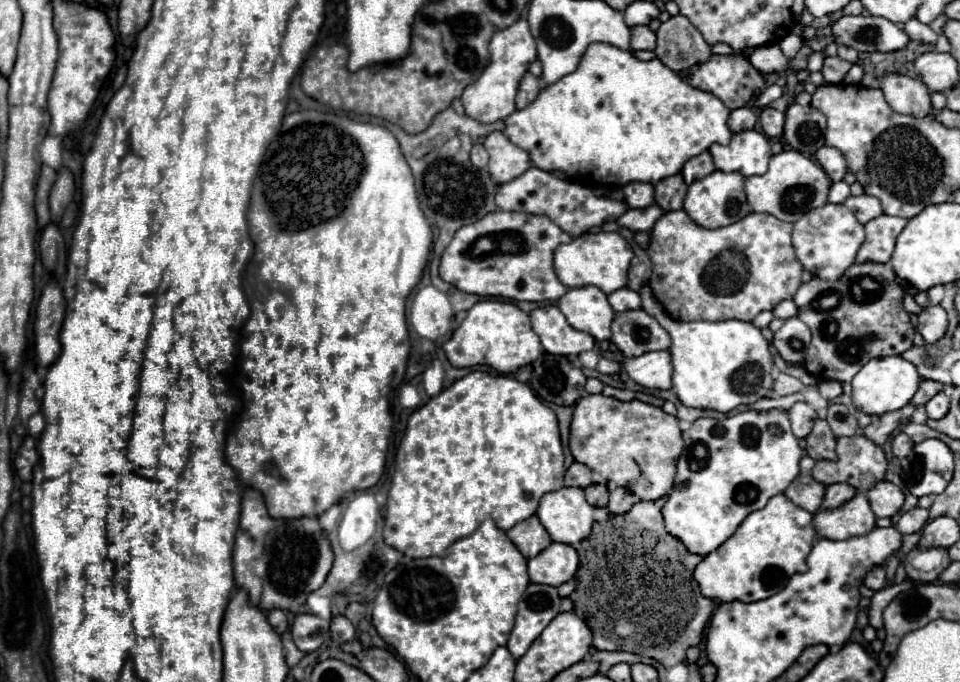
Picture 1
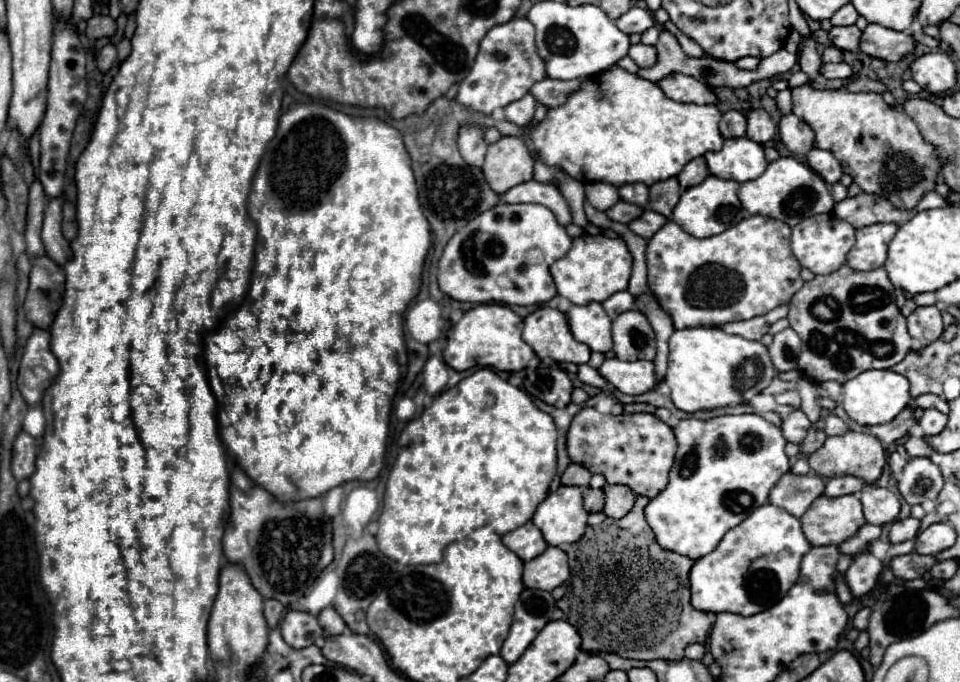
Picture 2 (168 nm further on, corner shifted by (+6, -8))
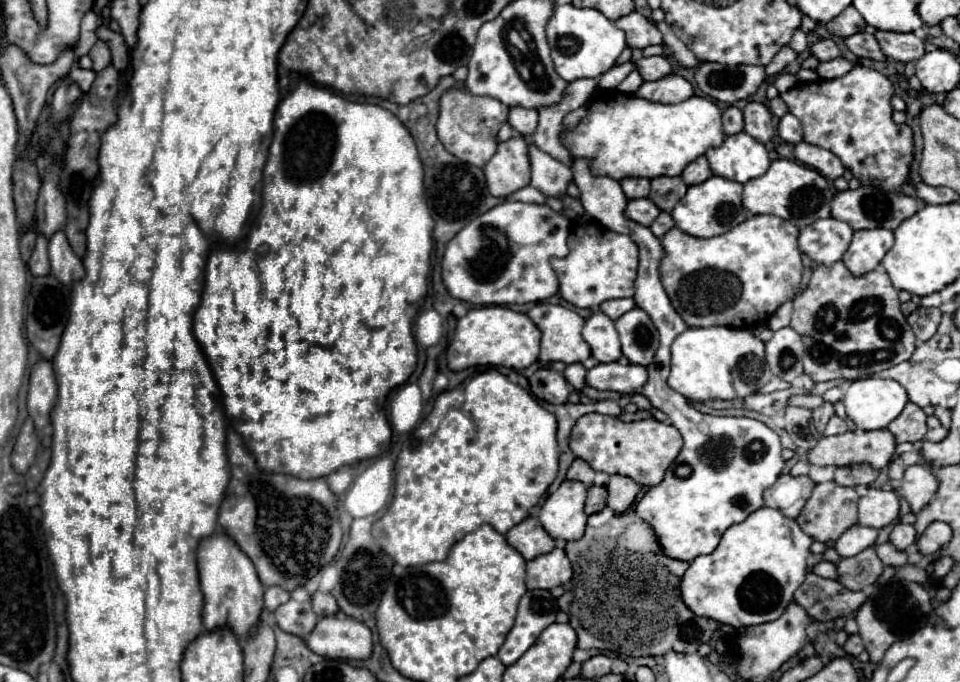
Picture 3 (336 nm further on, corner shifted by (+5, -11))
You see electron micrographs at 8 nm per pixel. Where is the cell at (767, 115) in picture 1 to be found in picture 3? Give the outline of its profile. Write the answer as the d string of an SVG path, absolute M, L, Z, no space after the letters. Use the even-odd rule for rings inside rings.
M750 101L744 107L744 131L760 143L768 143L774 137L772 113L764 103Z

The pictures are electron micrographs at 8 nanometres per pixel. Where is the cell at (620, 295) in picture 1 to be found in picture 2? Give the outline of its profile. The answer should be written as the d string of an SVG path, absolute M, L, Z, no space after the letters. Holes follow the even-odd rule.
M625 290L625 292L615 292L611 298L607 298L603 302L605 312L609 314L609 318L617 318L617 314L623 314L625 310L633 310L635 308L635 298Z

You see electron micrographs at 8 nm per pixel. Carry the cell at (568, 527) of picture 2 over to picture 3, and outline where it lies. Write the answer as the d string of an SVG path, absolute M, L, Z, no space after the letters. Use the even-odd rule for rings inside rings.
M564 481L540 507L540 523L558 543L576 541L584 535L588 515L584 513L586 487L580 481Z

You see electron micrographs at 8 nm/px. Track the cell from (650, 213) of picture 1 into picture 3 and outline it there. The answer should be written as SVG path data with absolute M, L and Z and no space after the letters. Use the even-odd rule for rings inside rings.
M660 213L656 219L654 219L654 223L650 225L650 231L660 239L668 229L672 229L674 227L674 219L670 217L670 213Z

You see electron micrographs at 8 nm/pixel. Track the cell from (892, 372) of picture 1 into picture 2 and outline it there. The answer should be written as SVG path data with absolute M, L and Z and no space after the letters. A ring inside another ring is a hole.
M867 370L843 384L843 408L851 420L861 426L875 426L891 422L905 406L909 406L909 380L893 370Z

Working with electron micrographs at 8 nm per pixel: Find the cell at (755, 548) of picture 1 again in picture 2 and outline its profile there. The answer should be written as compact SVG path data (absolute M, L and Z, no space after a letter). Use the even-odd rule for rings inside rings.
M763 504L731 528L713 552L695 560L689 572L693 608L715 614L759 614L775 606L797 582L801 558L809 550L811 544L801 530L801 522L779 506Z

